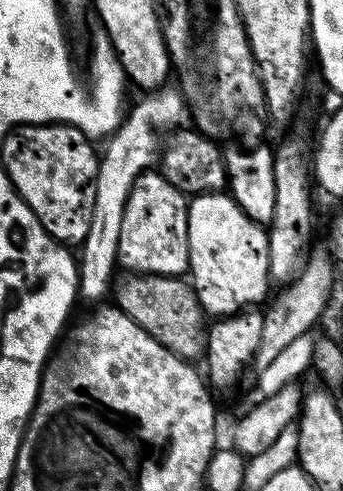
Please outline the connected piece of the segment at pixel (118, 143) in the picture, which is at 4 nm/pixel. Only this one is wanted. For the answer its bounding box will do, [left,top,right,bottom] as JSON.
[77,88,189,303]

